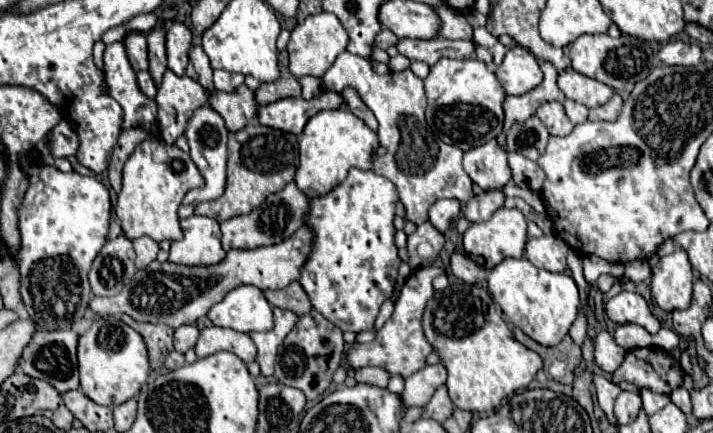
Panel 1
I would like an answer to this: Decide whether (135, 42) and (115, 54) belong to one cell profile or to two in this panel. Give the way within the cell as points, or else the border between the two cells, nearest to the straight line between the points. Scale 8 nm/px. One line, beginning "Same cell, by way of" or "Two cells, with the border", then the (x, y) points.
Two cells, with the border (123, 41), (126, 48), (126, 53), (128, 54), (129, 64), (132, 65), (134, 71), (137, 72)

